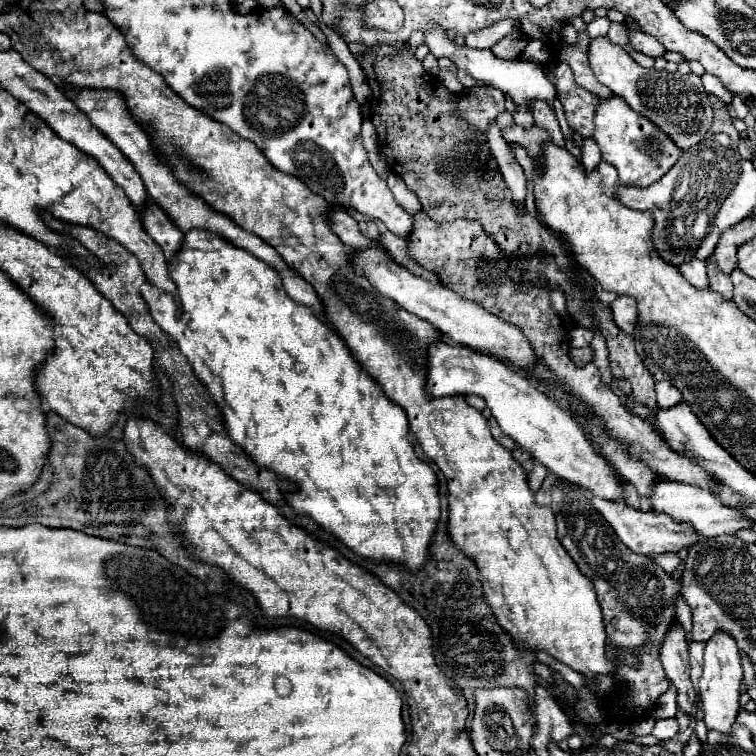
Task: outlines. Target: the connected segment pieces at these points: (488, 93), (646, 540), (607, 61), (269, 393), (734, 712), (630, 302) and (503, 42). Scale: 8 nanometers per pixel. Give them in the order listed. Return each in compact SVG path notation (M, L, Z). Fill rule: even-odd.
M474 87L470 93L464 93L454 99L458 115L464 117L470 125L478 127L486 139L488 125L494 123L496 115L504 111L504 93L496 87Z
M584 491L584 495L592 501L596 511L612 525L620 541L634 553L642 555L660 555L660 553L678 553L682 549L688 549L700 541L700 535L690 527L690 523L676 523L670 515L666 513L656 513L656 511L638 511L628 507L622 501L604 501L600 497L594 497L590 491Z
M606 37L590 39L588 61L592 73L602 85L610 87L614 95L620 95L636 113L658 123L658 127L668 133L678 147L688 149L700 143L708 133L714 113L698 75L690 73L684 77L680 73L642 69L626 51L622 51L622 47L610 43Z
M192 229L186 233L186 243L182 245L182 255L176 255L174 259L168 261L168 271L170 271L172 281L176 283L176 289L178 289L180 315L176 315L178 307L176 307L174 299L168 297L168 293L158 291L152 283L146 281L146 287L142 287L142 297L148 305L150 315L178 343L180 351L188 357L196 377L208 387L210 395L214 397L214 401L222 409L222 415L226 415L226 429L228 429L230 437L260 467L266 467L266 469L274 471L276 475L290 479L292 483L298 483L300 491L286 493L286 501L290 503L290 507L294 507L300 513L310 515L320 527L334 533L346 547L350 547L354 553L358 553L362 557L384 559L384 561L390 559L396 563L406 563L412 571L422 567L430 557L428 545L430 545L430 539L434 535L434 529L436 529L436 523L440 517L440 495L438 495L438 481L436 481L434 471L416 457L414 447L408 441L410 429L408 429L406 411L398 403L390 401L384 395L382 387L362 369L362 365L354 359L354 355L350 353L346 343L338 337L338 333L326 321L318 319L314 315L314 311L310 311L310 307L294 303L290 297L286 297L286 291L282 287L282 279L280 279L278 271L274 271L274 267L270 267L268 263L256 259L252 253L232 245L230 241L226 241L224 237L220 237L212 231Z
M718 631L708 643L704 651L704 671L700 677L700 701L702 701L702 711L704 711L704 723L708 731L718 731L718 733L730 733L732 725L738 717L738 711L742 709L740 705L740 683L742 683L742 661L740 661L740 651L736 647L736 641L728 635Z
M618 295L612 305L612 315L614 315L614 323L624 331L624 333L632 333L636 319L638 319L638 309L636 309L636 301L632 297L626 295Z
M513 33L503 37L491 50L498 58L514 60L527 44L528 40L522 34Z

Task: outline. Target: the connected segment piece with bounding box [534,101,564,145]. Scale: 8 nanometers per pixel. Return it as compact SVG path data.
M542 101L534 103L534 123L550 133L552 143L564 145L564 137L562 137L562 131L560 131L556 113L554 113L554 109L548 103L542 103Z

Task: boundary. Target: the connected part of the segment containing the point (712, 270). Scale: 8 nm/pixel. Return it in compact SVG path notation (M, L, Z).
M708 259L706 263L708 267L708 281L710 281L710 289L718 291L724 299L732 299L732 283L728 275L722 275L722 271L718 271L718 267L714 267L714 261Z

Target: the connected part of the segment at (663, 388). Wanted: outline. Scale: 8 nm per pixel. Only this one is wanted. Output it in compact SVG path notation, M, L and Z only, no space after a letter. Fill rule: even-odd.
M658 381L656 383L656 401L658 401L658 407L668 409L668 407L674 407L676 403L680 403L682 395L670 381Z

